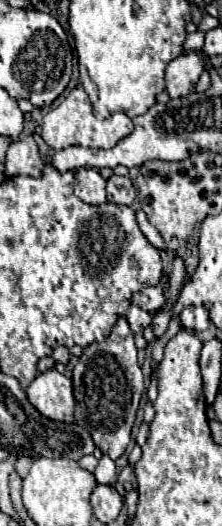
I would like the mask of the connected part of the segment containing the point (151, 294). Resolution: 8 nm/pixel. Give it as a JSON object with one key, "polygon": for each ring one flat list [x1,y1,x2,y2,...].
{"polygon":[[141,289,131,297,131,303,143,311,157,311,163,307,163,291,161,289]]}

